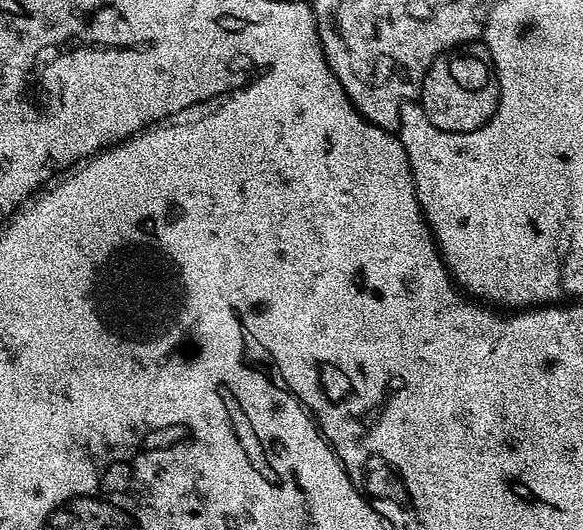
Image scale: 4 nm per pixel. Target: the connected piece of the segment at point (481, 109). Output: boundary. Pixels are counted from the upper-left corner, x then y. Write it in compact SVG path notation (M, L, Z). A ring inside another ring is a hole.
M475 42L439 55L425 75L418 102L430 124L448 133L468 133L486 124L498 108L498 81L490 62L489 49L483 43Z

